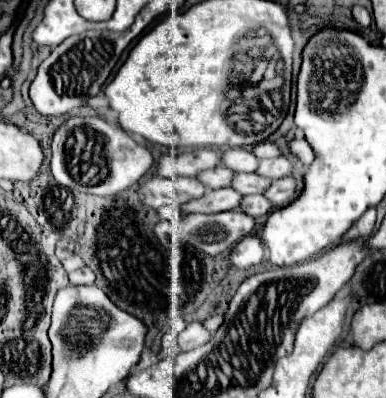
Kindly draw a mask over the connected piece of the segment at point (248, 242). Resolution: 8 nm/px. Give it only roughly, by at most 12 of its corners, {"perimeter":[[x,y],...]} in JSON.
{"perimeter":[[247,234],[231,252],[231,264],[261,264],[265,246],[257,234]]}

